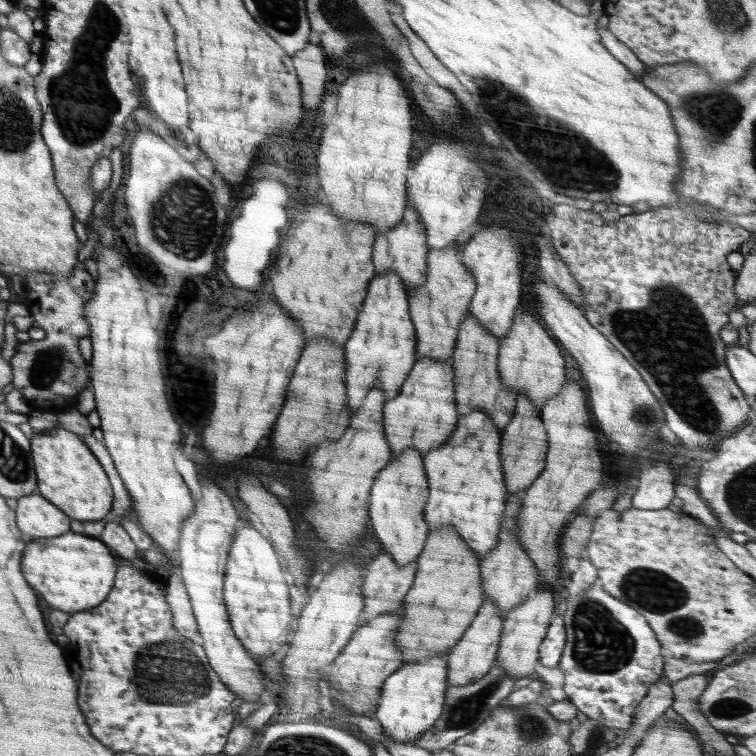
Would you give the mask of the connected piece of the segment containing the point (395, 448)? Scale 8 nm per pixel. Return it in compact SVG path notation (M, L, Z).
M422 357L415 361L412 370L408 373L400 392L394 396L392 400L385 402L383 409L384 433L386 433L386 441L390 445L392 455L400 455L406 449L418 449L422 454L426 454L430 449L434 449L452 435L458 422L457 405L454 399L454 365L452 359L430 359L430 357Z

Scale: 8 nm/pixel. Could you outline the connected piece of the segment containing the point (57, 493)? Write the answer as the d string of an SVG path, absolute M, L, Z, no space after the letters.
M61 426L34 433L31 454L37 476L36 492L60 507L71 519L105 520L112 509L113 490L105 470L80 435Z

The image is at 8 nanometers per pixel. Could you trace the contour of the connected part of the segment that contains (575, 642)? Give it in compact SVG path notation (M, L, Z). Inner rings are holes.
M598 580L587 592L569 597L563 624L567 637L558 666L564 673L564 692L568 700L572 701L580 712L584 712L588 719L596 720L612 730L617 735L617 743L621 744L634 719L634 709L646 696L650 684L658 682L662 676L666 659L664 648L642 614L634 607L615 600L610 593L602 589Z

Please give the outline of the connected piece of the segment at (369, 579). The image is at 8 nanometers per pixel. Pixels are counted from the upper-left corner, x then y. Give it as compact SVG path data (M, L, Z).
M388 553L380 554L373 559L365 570L364 582L362 582L365 606L359 617L360 624L402 607L417 570L416 561L398 565Z

